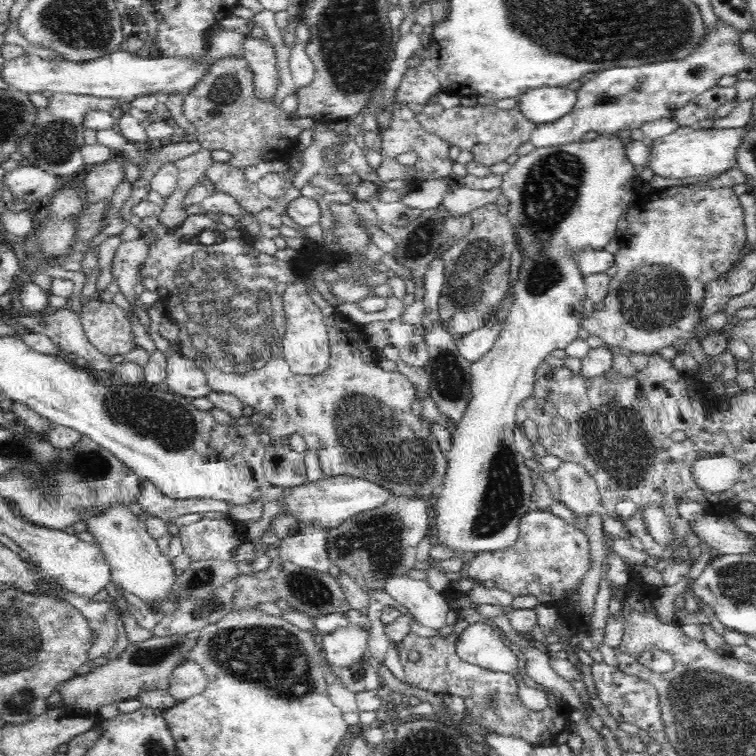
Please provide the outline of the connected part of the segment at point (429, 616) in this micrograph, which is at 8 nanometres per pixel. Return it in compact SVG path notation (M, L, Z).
M406 575L394 576L384 588L394 600L409 610L414 620L430 628L440 630L446 626L446 614L450 605L444 592L432 589L427 581L413 579Z

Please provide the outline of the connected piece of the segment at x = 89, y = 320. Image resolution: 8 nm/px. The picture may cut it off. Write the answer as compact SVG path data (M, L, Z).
M84 299L80 321L88 340L108 356L125 356L137 347L130 318L114 302Z

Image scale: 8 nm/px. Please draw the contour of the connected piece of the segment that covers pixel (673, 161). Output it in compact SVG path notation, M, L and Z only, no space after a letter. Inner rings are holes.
M678 127L660 138L646 140L649 155L646 165L662 178L716 178L733 168L733 150L740 142L741 128L704 129Z

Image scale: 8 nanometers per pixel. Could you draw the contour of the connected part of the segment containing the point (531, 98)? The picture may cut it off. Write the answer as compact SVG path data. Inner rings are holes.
M544 86L526 92L518 98L517 106L536 125L550 124L572 112L577 101L575 86Z

